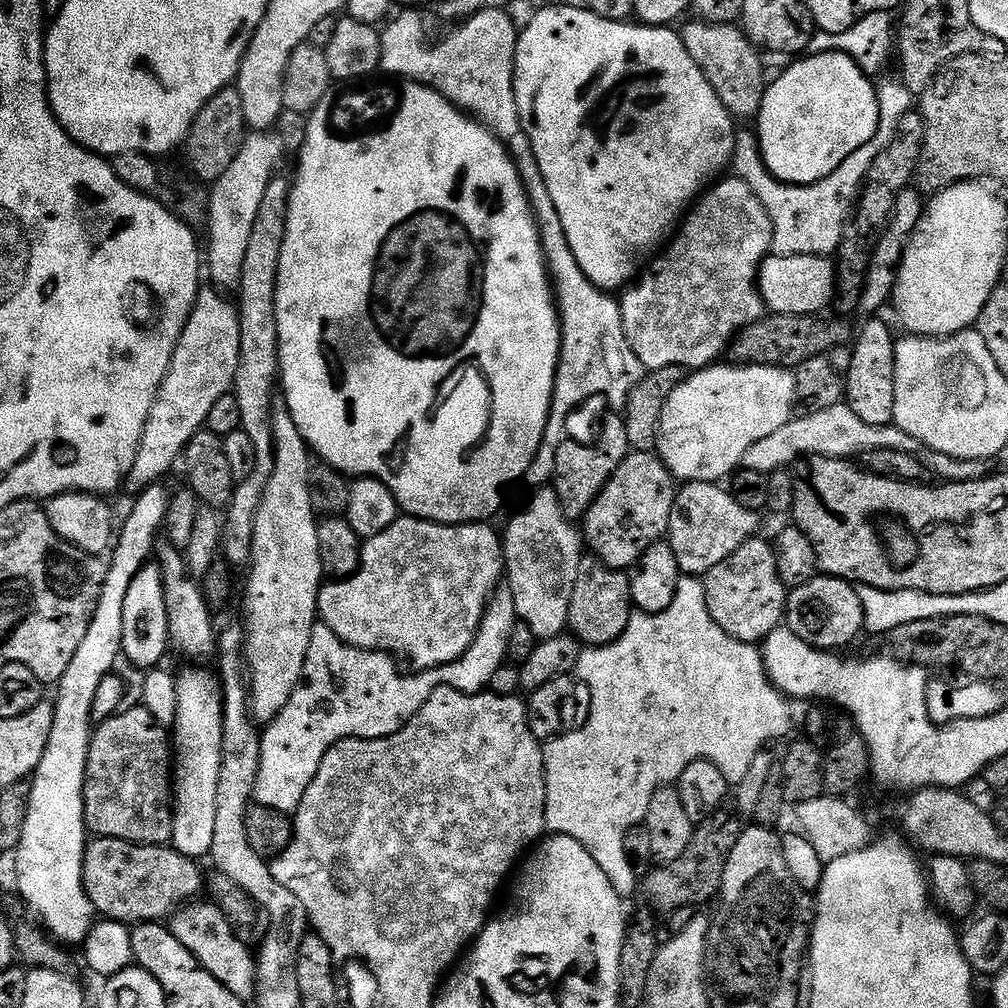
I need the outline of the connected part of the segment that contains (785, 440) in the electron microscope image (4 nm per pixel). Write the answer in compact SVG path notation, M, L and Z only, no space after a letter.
M846 402L838 406L830 406L830 410L818 410L803 415L797 415L790 422L786 422L786 426L774 430L774 434L762 438L762 442L754 442L754 446L746 450L743 467L750 471L771 474L787 469L810 456L848 460L863 457L864 453L870 450L898 450L919 458L928 467L929 473L941 476L939 479L944 482L957 484L983 480L990 472L989 465L985 461L963 460L954 458L950 454L935 452L933 448L928 448L922 442L910 438L910 434L897 428L895 423L886 426L869 426L867 422L862 422L862 418L858 418L858 414L854 414L854 410L850 410Z

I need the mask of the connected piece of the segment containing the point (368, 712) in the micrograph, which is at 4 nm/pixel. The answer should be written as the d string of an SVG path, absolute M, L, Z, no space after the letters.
M501 586L496 589L496 595L488 601L488 609L484 614L483 622L480 623L480 630L470 650L466 650L462 658L444 664L440 668L416 670L411 673L413 676L407 676L406 673L400 672L399 666L395 664L397 661L389 653L371 652L365 648L350 646L342 638L338 638L334 630L318 622L310 634L310 650L306 654L303 680L294 690L290 702L286 702L286 710L282 710L282 714L278 714L278 718L271 720L263 729L260 738L262 762L258 770L255 803L270 806L279 812L294 814L310 782L314 782L314 774L318 774L322 758L338 742L386 738L402 730L418 714L418 710L426 706L430 694L434 694L436 688L455 686L460 692L473 694L485 691L491 685L494 670L501 668L508 660L510 636L514 634L516 623L518 623L518 617L512 591L506 586Z

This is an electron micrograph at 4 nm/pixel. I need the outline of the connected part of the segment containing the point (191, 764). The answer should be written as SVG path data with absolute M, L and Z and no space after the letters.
M192 666L189 672L179 673L178 718L174 725L174 830L171 847L183 856L207 857L214 846L214 822L218 818L218 780L222 774L224 753L224 693L215 675Z

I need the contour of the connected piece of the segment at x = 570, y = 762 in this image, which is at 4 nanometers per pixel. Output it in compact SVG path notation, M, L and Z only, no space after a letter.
M687 574L681 575L676 597L669 608L661 612L633 611L626 630L613 644L604 644L601 648L585 647L578 658L578 666L574 675L590 690L592 699L590 718L586 722L586 726L565 736L560 736L556 740L547 741L543 745L544 769L546 770L547 831L558 836L569 836L582 842L582 846L586 846L586 850L590 850L594 862L598 862L598 866L602 866L606 878L610 878L618 895L621 898L629 898L628 896L638 892L638 876L636 880L638 868L626 854L626 834L635 824L643 824L647 821L648 811L656 793L661 788L675 785L680 779L682 770L686 770L686 766L690 766L690 762L695 760L714 762L718 766L718 770L722 770L722 774L728 779L729 785L740 784L742 778L746 778L746 773L749 772L756 755L765 751L771 740L780 740L791 730L792 708L788 705L791 703L789 697L785 696L783 692L779 692L772 684L764 665L761 649L755 644L743 644L740 640L730 638L730 634L726 634L726 630L722 630L722 626L718 626L718 622L714 622L714 618L710 618L703 583Z

